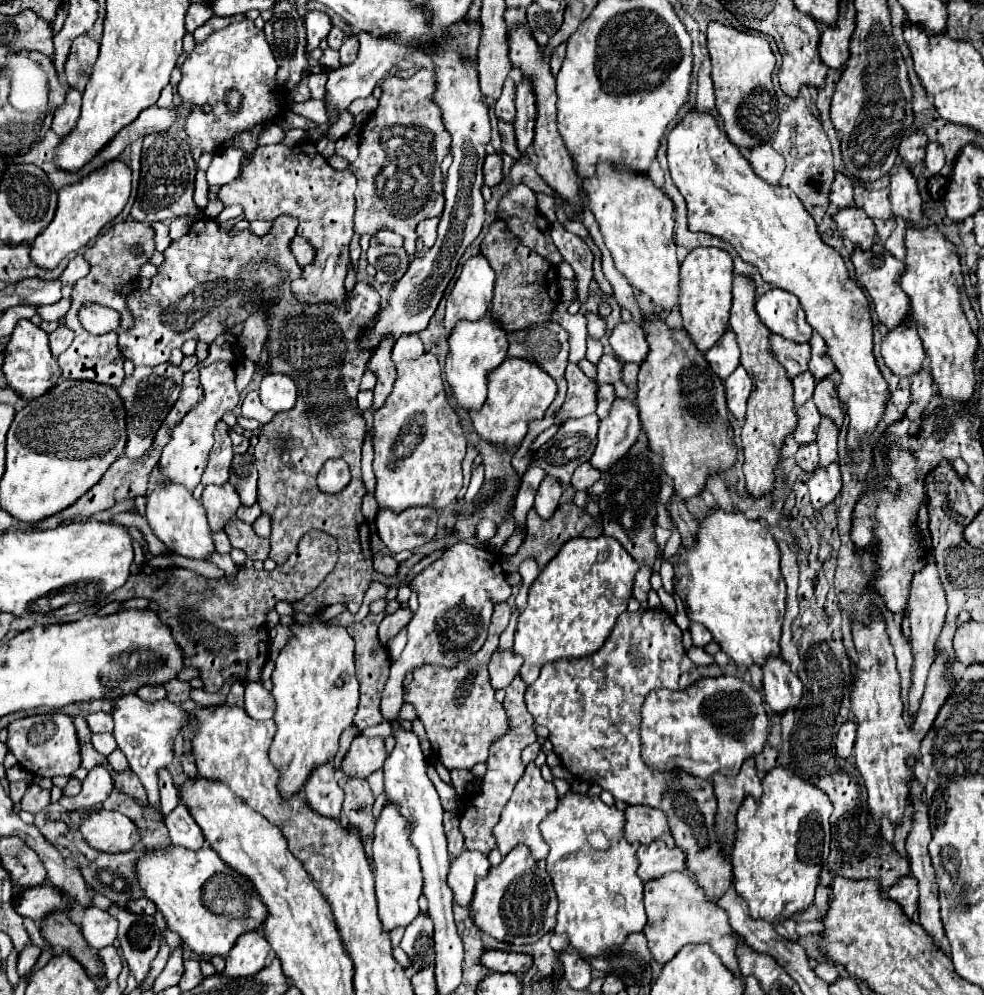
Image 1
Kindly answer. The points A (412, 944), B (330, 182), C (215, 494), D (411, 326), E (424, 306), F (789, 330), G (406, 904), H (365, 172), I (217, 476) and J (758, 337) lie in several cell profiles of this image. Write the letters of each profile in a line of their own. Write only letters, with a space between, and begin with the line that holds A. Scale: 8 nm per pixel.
A
B
C
D E
F
G
H
I
J

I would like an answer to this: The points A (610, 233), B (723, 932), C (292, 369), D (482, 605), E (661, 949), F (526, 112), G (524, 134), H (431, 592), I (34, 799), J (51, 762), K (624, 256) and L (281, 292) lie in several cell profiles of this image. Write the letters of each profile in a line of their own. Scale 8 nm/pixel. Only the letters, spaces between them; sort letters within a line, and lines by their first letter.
A K
B E
C L
D H
F G
I
J

